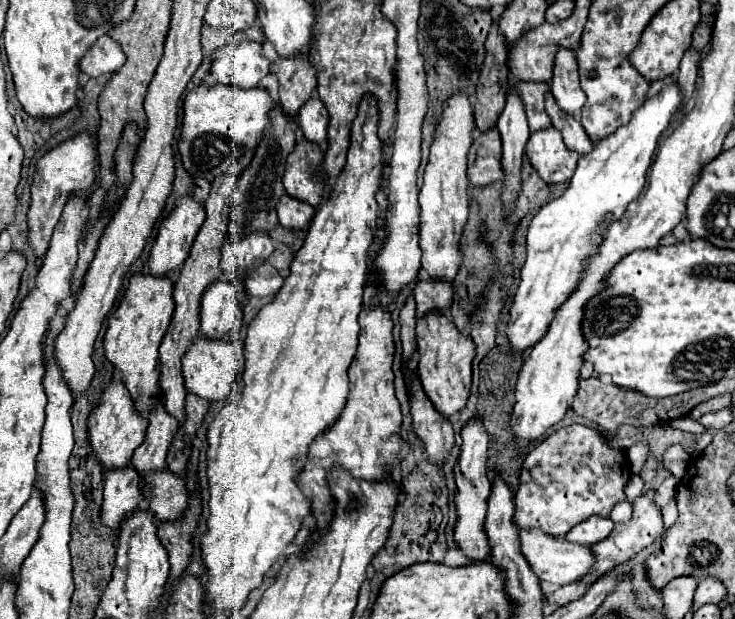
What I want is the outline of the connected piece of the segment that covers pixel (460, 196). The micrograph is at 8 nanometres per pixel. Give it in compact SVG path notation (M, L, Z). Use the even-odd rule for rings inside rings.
M454 94L444 108L442 120L434 132L434 146L430 148L430 160L424 170L424 184L420 188L420 248L422 248L422 272L428 278L452 282L462 264L460 238L468 220L468 176L466 156L472 144L474 116L466 94Z

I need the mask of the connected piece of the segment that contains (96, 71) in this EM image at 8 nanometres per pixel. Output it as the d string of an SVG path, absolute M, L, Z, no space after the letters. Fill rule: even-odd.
M100 36L80 60L80 70L94 78L114 74L114 70L120 70L120 66L124 66L124 60L126 56L122 54L118 42L114 42L114 38L110 36Z

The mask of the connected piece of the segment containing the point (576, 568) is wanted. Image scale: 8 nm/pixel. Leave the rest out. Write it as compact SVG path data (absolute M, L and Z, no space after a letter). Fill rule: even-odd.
M536 528L520 530L520 544L522 544L524 558L528 560L536 576L546 582L572 584L572 582L578 582L578 578L584 578L594 566L594 552L590 546L578 546L564 538L554 538L550 534L544 534L542 530L536 530Z

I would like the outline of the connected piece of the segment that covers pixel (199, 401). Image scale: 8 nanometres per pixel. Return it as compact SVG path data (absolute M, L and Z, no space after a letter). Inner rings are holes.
M188 394L186 396L186 424L184 424L184 434L186 432L196 432L202 426L208 408L210 408L208 400L204 400L204 398L196 396L196 394Z

